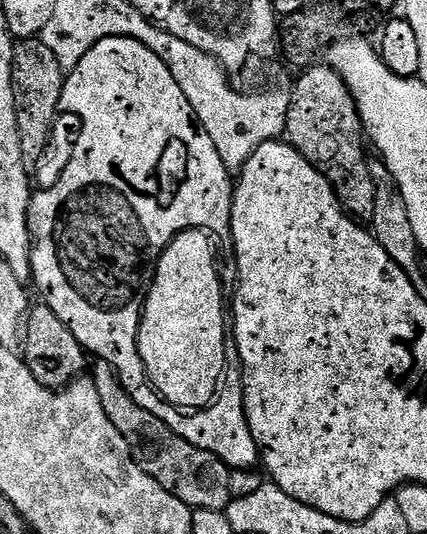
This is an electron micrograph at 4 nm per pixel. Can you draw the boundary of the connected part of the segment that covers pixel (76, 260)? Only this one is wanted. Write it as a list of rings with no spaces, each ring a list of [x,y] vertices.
[[[111,36],[105,40],[99,40],[88,51],[86,58],[82,58],[82,62],[78,62],[78,66],[74,66],[74,70],[65,75],[64,89],[60,99],[60,111],[64,114],[69,112],[72,116],[80,116],[80,137],[77,138],[76,149],[73,150],[68,165],[61,170],[56,184],[42,189],[41,192],[39,189],[33,195],[28,207],[28,229],[32,235],[32,280],[34,285],[36,284],[37,290],[40,291],[39,299],[47,304],[50,310],[54,310],[54,314],[58,314],[58,318],[62,318],[62,322],[66,322],[70,334],[74,334],[74,338],[78,338],[78,342],[84,347],[85,353],[92,355],[93,352],[93,357],[96,360],[105,360],[110,362],[110,366],[116,368],[116,371],[120,374],[120,385],[126,390],[126,394],[130,394],[130,398],[134,398],[134,402],[138,402],[138,406],[142,406],[142,410],[150,410],[150,414],[154,414],[154,418],[162,418],[162,422],[166,422],[166,426],[170,426],[170,430],[174,430],[174,434],[186,438],[186,442],[198,446],[198,450],[206,450],[210,454],[214,454],[222,463],[227,464],[229,469],[252,468],[255,464],[257,467],[260,460],[260,449],[256,447],[254,434],[250,434],[250,426],[246,422],[246,414],[244,413],[244,374],[240,366],[240,356],[235,347],[229,346],[226,350],[224,376],[220,380],[216,399],[207,408],[200,411],[184,411],[165,403],[163,397],[156,392],[154,386],[149,382],[146,366],[143,365],[142,355],[139,354],[140,320],[143,318],[148,291],[151,289],[152,280],[155,278],[157,261],[167,250],[168,244],[180,232],[188,229],[203,229],[211,233],[213,237],[227,237],[231,233],[233,173],[229,172],[222,162],[218,150],[214,150],[214,142],[210,142],[210,134],[206,134],[204,129],[196,123],[194,110],[190,106],[190,102],[186,102],[186,94],[182,94],[182,86],[178,86],[178,82],[174,82],[174,74],[170,74],[166,62],[162,62],[162,58],[158,58],[158,54],[154,54],[154,50],[150,50],[145,44],[134,38]]]

